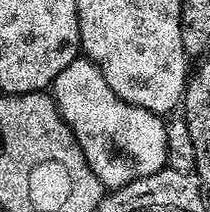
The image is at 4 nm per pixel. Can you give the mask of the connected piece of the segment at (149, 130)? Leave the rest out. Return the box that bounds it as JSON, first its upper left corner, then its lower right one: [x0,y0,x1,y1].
[51,57,166,188]

